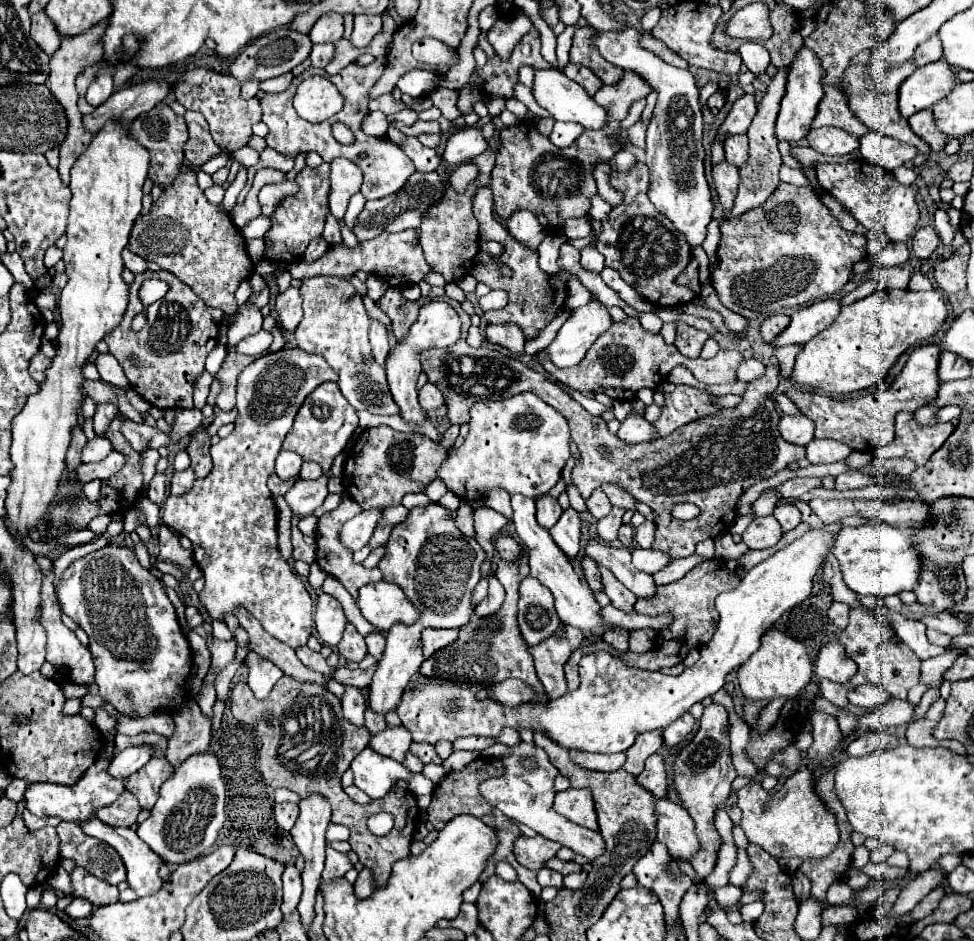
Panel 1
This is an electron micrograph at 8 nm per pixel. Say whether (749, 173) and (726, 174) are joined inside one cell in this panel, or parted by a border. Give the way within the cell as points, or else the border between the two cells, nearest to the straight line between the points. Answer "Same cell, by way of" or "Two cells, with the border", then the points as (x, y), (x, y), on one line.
Two cells, with the border (728, 214), (730, 212), (731, 206), (734, 206), (734, 199), (736, 198), (738, 192), (739, 168)

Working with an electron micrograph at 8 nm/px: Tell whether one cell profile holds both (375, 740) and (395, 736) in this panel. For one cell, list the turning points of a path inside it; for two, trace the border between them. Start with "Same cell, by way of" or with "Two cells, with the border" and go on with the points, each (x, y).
Same cell, by way of (385, 734)

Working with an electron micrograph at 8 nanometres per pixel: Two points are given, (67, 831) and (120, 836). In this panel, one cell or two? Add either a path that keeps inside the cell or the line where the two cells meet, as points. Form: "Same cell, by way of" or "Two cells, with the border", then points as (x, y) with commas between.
Two cells, with the border (79, 824), (87, 836), (107, 843), (120, 854), (127, 869), (127, 881)

